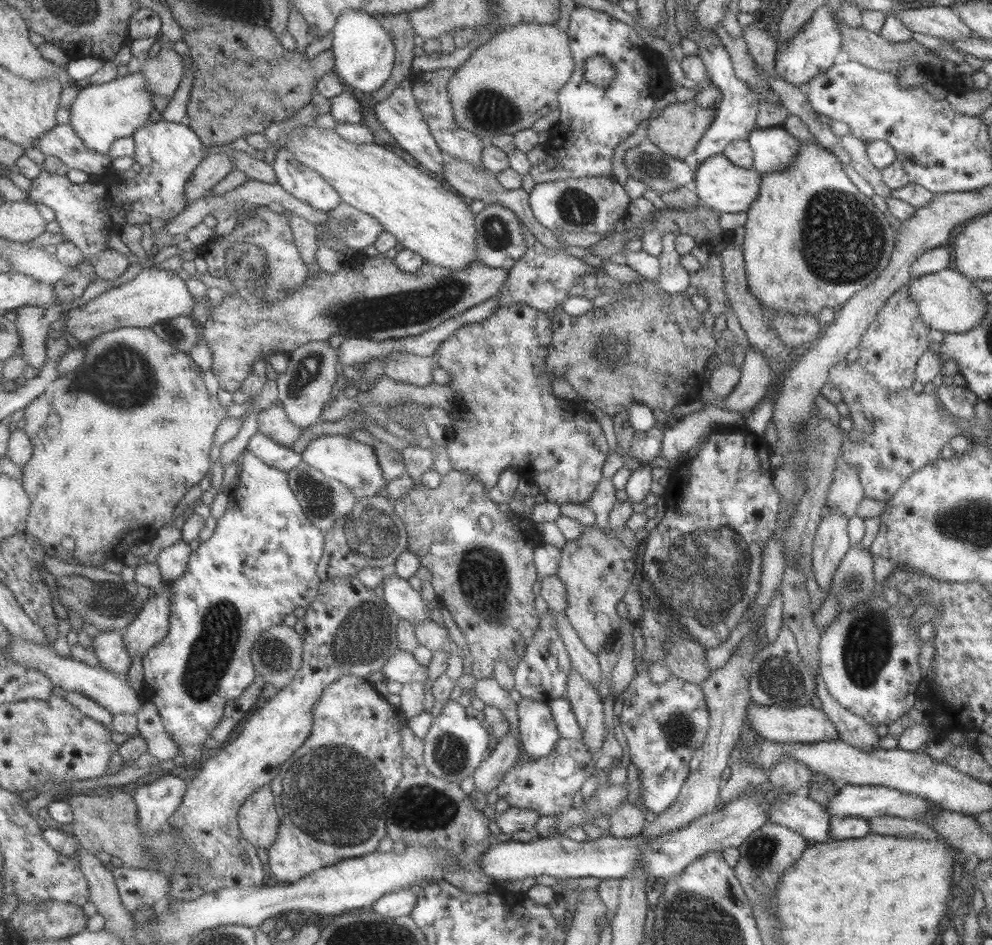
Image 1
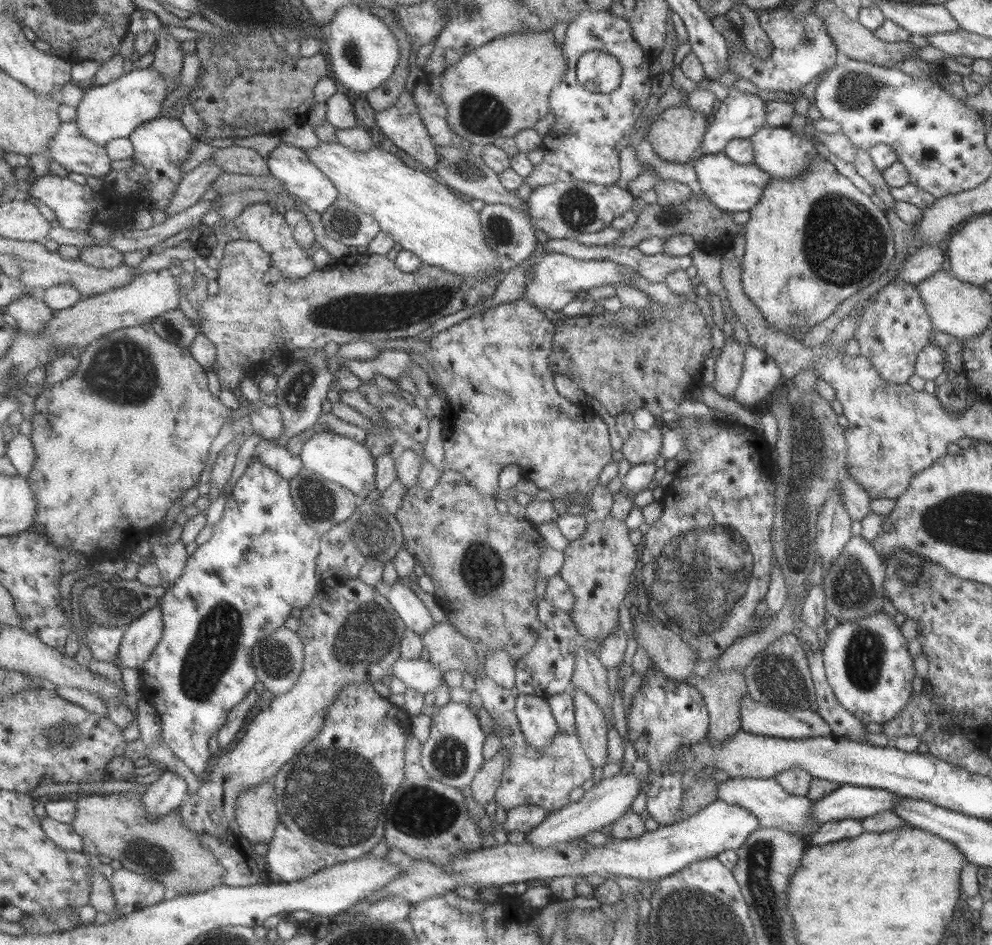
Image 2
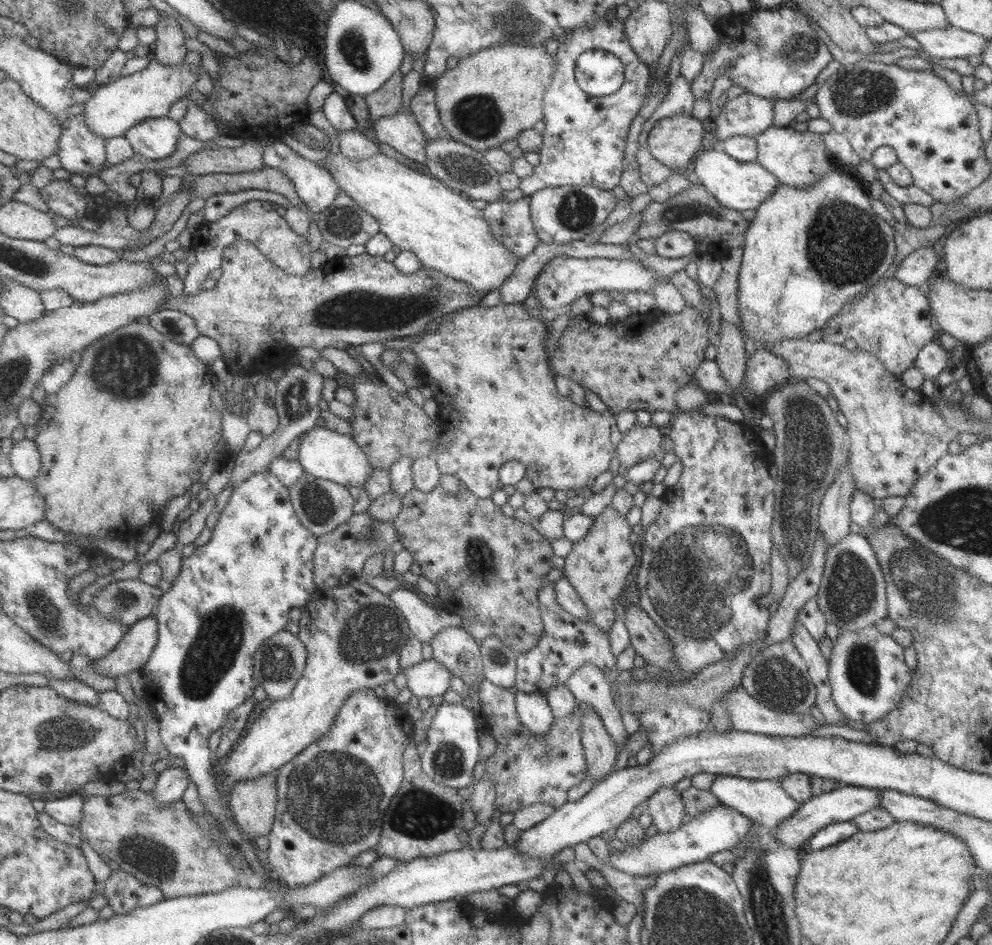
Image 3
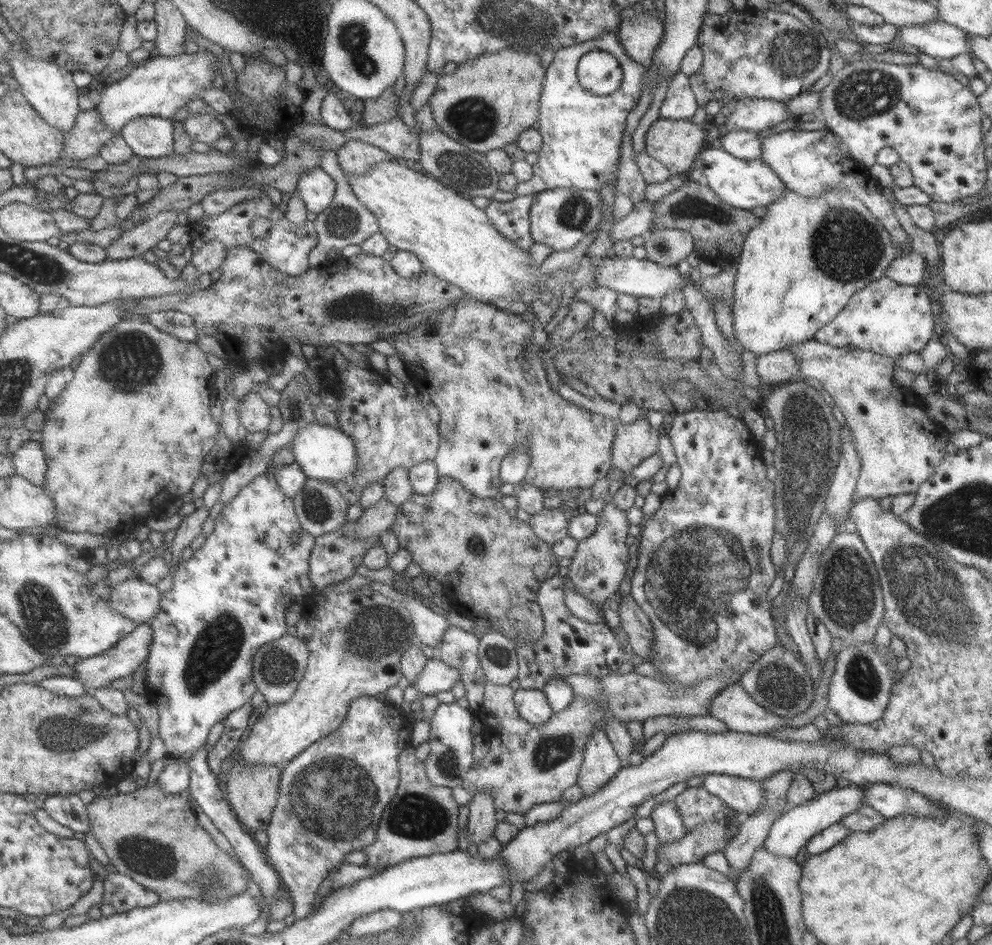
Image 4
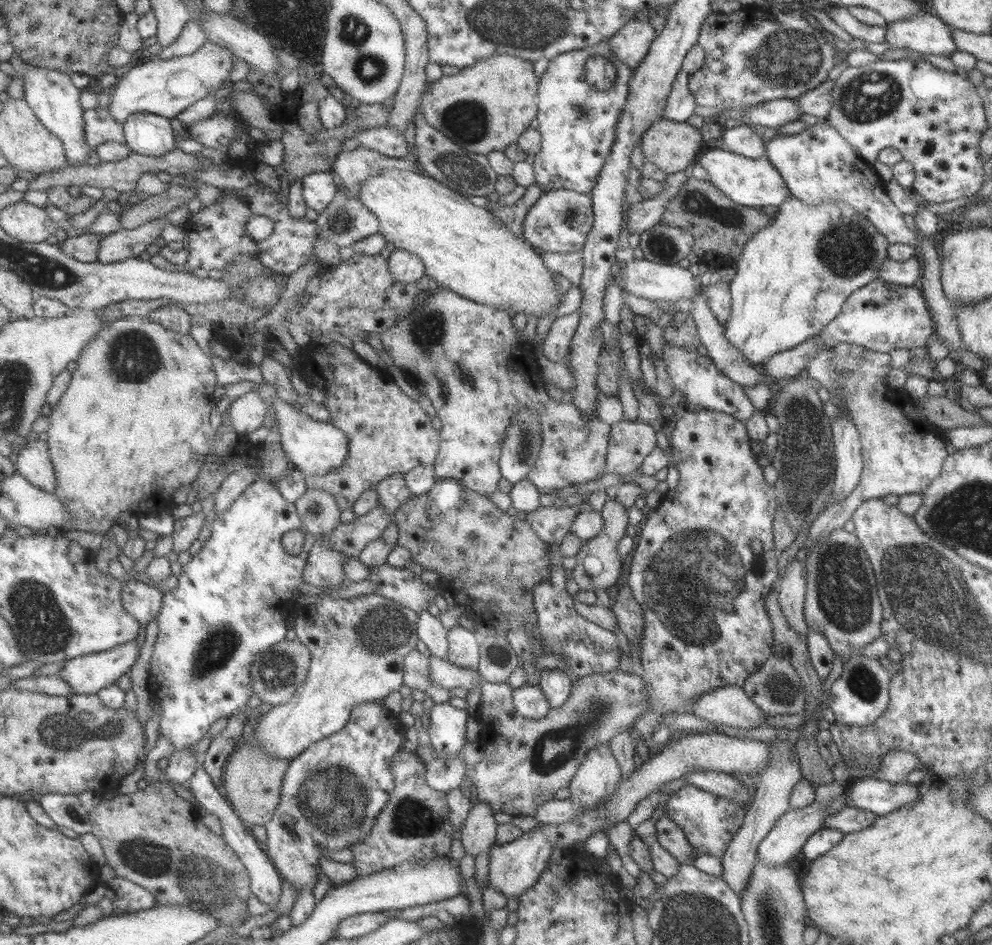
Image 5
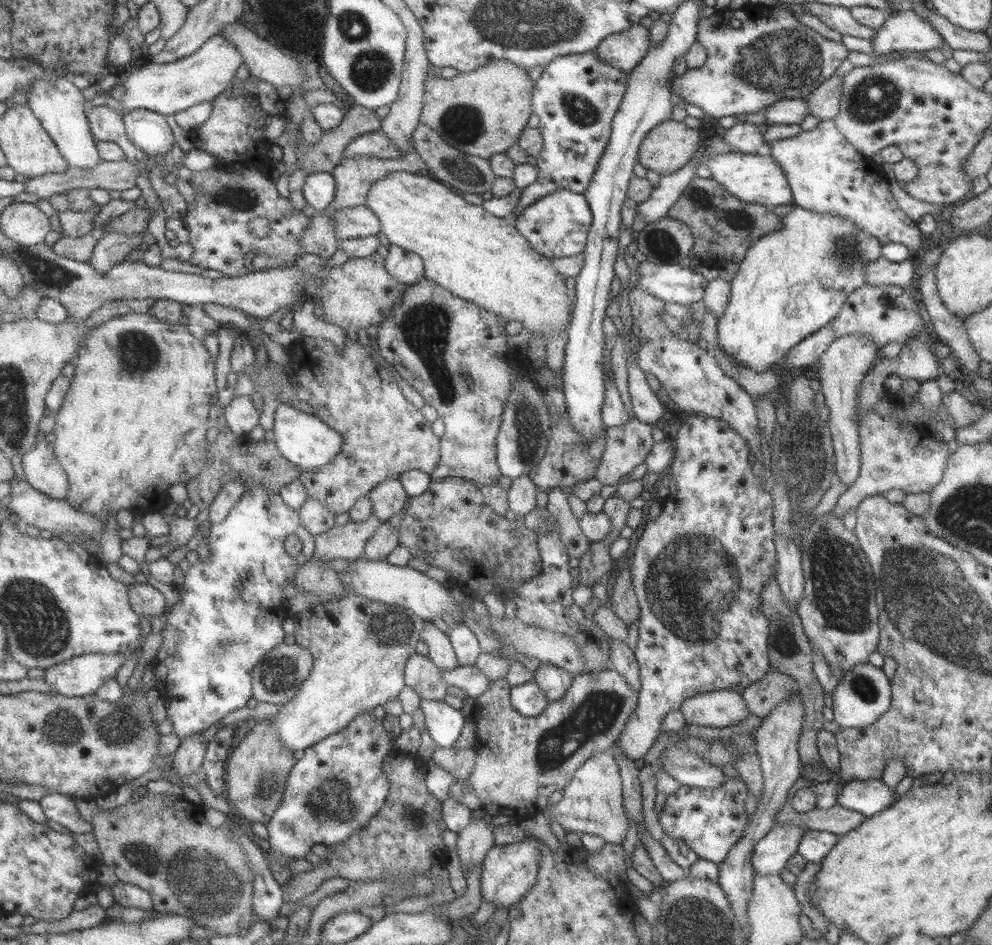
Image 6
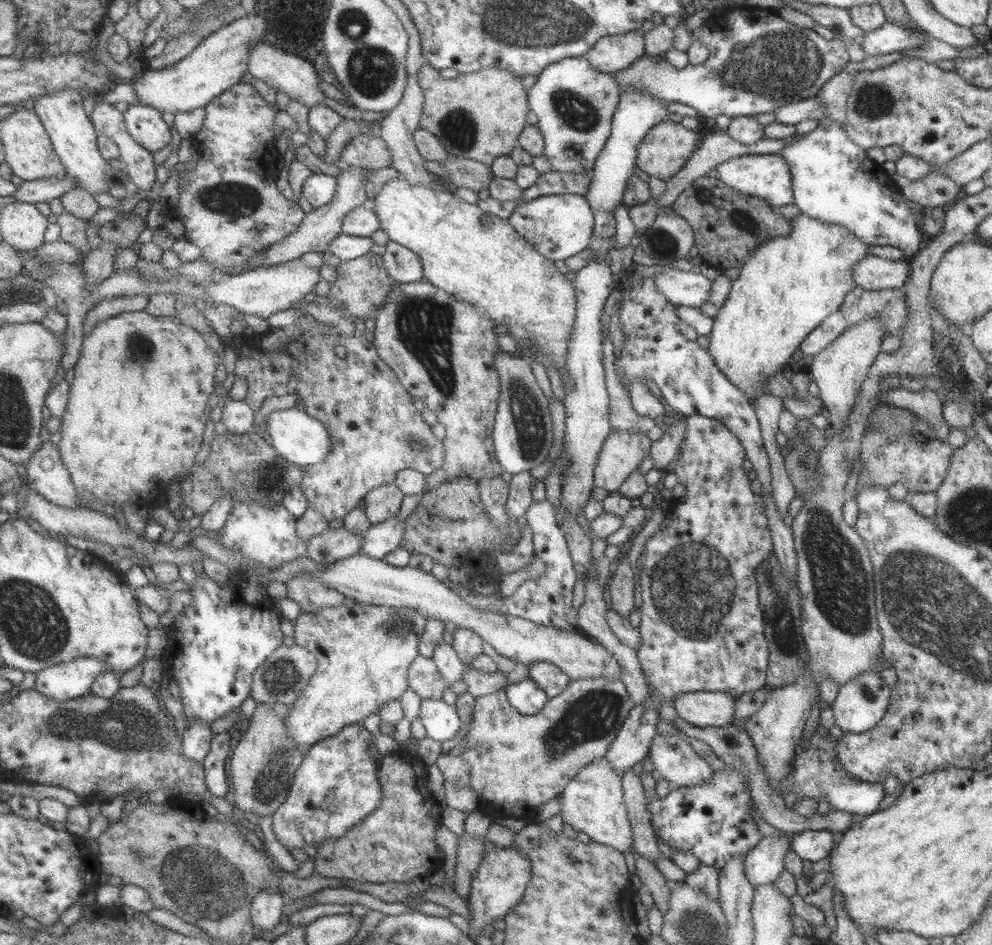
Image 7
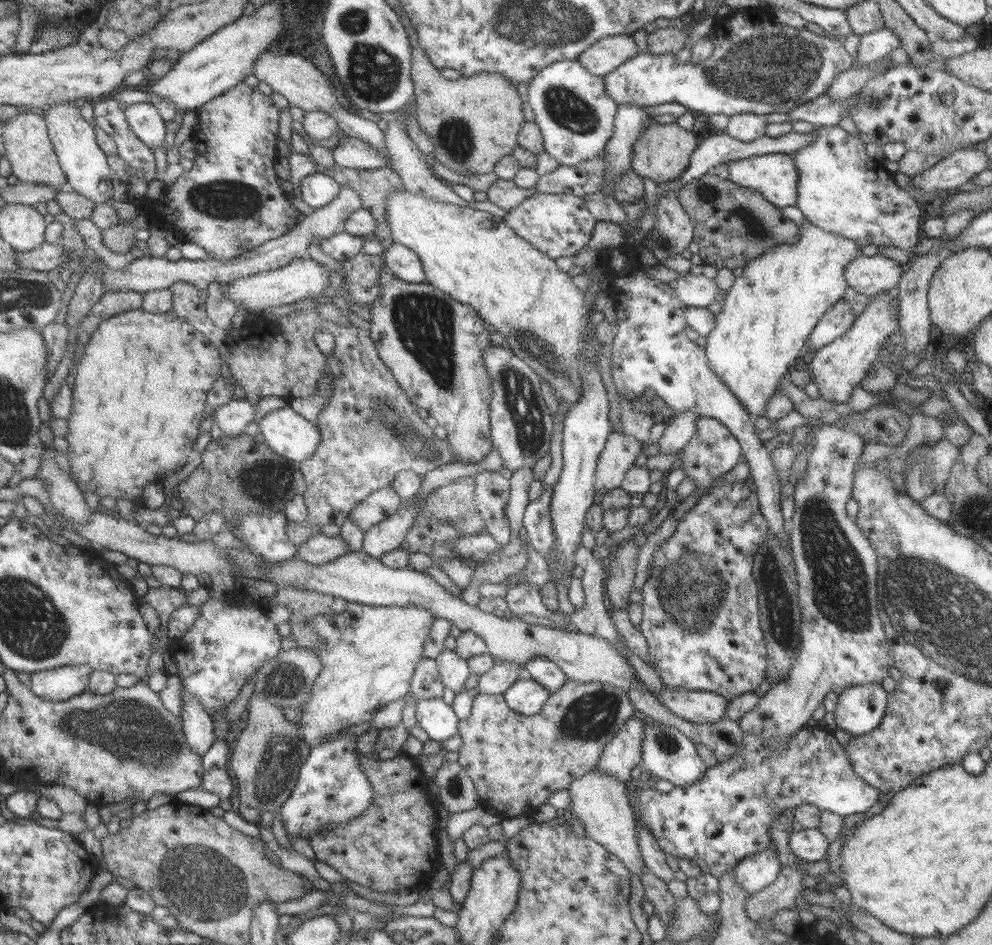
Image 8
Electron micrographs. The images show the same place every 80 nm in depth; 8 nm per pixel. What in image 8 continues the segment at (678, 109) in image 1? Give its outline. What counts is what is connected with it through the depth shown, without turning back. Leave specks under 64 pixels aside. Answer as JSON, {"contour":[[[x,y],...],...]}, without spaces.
{"contour":[[[655,123],[641,131],[635,142],[632,142],[630,168],[641,179],[649,178],[656,184],[677,180],[687,168],[695,148],[697,148],[697,138],[693,131],[685,130],[676,123]]]}

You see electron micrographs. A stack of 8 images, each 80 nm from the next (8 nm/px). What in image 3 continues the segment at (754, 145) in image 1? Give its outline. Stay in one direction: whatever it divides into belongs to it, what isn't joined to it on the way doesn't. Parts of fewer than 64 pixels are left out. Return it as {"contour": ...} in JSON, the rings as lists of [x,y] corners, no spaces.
{"contour":[[[773,125],[769,126],[756,134],[756,147],[757,147],[757,156],[756,160],[767,172],[770,172],[779,183],[784,184],[785,186],[794,186],[795,188],[807,188],[812,184],[815,184],[824,174],[831,172],[832,170],[839,170],[843,176],[849,176],[854,178],[854,176],[842,171],[841,169],[836,168],[835,158],[832,154],[824,147],[824,142],[822,141],[822,136],[818,133],[813,133],[810,131],[798,132],[789,127],[775,127]]]}

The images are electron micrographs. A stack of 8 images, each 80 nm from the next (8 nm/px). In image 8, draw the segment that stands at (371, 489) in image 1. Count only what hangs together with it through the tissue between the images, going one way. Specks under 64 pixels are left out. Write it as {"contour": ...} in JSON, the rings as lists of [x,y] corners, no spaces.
{"contour":[[[289,406],[267,412],[256,423],[263,443],[275,454],[296,463],[307,458],[320,441],[316,424],[307,422]]]}

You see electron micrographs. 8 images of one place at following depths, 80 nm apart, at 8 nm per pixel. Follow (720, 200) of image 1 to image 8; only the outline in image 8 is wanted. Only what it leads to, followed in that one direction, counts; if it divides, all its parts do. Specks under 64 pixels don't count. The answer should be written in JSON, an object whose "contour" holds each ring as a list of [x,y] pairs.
{"contour":[[[771,153],[760,154],[739,160],[727,162],[728,178],[737,186],[742,186],[758,192],[767,202],[770,202],[778,209],[783,206],[793,206],[796,204],[798,170],[795,166],[794,158],[790,154]]]}

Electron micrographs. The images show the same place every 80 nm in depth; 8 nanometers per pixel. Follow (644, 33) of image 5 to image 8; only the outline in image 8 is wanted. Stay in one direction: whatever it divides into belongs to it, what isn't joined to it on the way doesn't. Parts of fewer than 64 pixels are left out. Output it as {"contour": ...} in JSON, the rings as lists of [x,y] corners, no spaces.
{"contour":[[[616,35],[601,38],[593,45],[588,46],[576,60],[579,64],[593,76],[605,76],[608,72],[611,72],[616,66],[619,66],[627,57],[636,55],[637,49],[635,43],[633,43],[632,36],[629,35]]]}

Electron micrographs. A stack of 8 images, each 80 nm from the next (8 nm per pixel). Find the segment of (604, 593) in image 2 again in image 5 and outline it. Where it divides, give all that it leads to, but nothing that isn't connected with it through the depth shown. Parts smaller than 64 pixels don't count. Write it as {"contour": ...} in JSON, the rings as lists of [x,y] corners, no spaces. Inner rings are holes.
{"contour":[[[616,498],[613,500],[607,499],[604,502],[601,511],[599,512],[604,522],[604,525],[600,530],[600,534],[590,538],[587,541],[583,541],[583,546],[578,550],[578,553],[575,556],[576,565],[571,572],[571,576],[580,590],[594,591],[598,588],[606,590],[611,585],[615,584],[615,582],[617,582],[617,577],[621,572],[621,558],[624,556],[619,557],[616,551],[616,546],[619,542],[619,539],[625,535],[625,528],[627,528],[628,525],[626,513],[626,508],[620,502],[617,502]],[[587,556],[595,556],[595,558],[598,558],[599,562],[601,562],[602,571],[599,572],[597,576],[590,576],[583,569],[583,560],[585,560]]]}

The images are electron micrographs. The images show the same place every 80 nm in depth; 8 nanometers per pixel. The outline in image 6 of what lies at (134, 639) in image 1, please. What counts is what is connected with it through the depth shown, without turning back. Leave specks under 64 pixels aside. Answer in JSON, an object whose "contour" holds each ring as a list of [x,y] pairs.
{"contour":[[[86,654],[46,669],[44,679],[55,695],[95,695],[105,681],[115,677],[125,661],[124,654]]]}

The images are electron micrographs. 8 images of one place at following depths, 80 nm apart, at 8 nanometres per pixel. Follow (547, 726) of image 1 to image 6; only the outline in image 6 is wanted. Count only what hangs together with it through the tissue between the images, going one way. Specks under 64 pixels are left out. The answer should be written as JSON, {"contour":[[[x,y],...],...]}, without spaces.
{"contour":[[[533,680],[512,686],[509,691],[511,707],[525,717],[537,716],[547,708],[548,700],[544,692]]]}

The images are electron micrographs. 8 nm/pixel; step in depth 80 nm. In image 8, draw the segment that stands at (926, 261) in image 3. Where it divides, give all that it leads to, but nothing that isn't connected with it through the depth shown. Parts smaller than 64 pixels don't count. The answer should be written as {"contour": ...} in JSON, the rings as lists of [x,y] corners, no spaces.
{"contour":[[[859,255],[845,266],[843,277],[849,288],[869,297],[881,291],[895,291],[904,271],[904,267],[895,265],[895,262],[882,255]]]}

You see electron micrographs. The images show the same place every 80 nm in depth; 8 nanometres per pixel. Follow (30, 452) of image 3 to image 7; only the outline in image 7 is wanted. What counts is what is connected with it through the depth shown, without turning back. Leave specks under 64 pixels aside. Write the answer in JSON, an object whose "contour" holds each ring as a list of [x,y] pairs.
{"contour":[[[46,441],[28,465],[27,482],[49,502],[67,509],[81,509],[77,487],[65,466],[60,445]]]}

